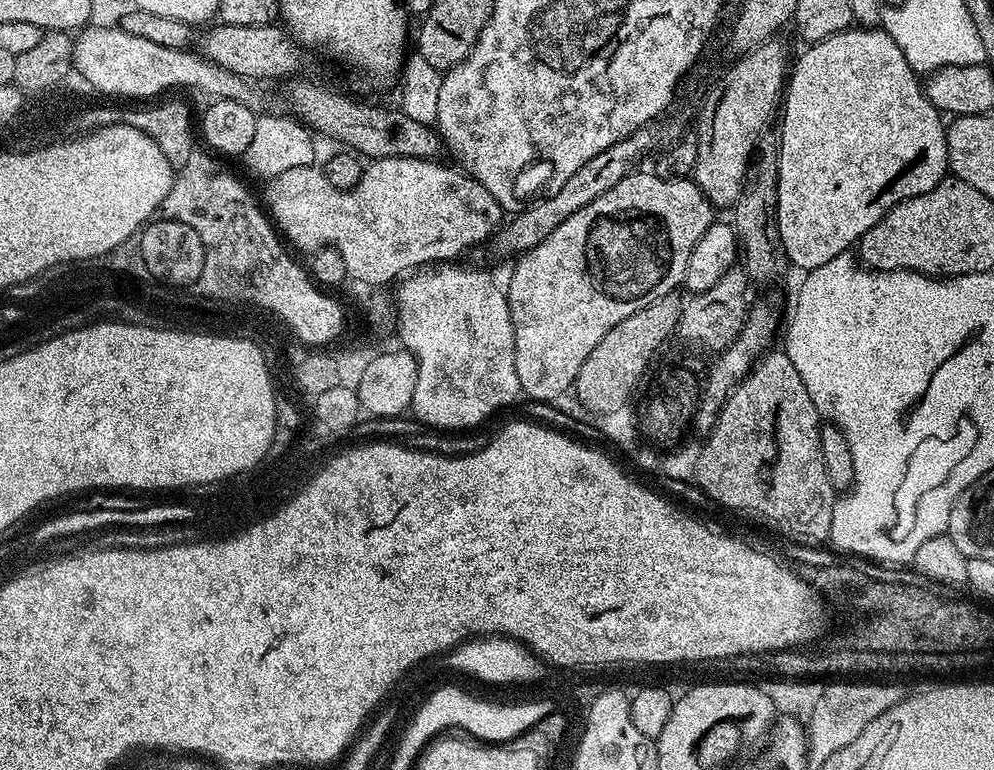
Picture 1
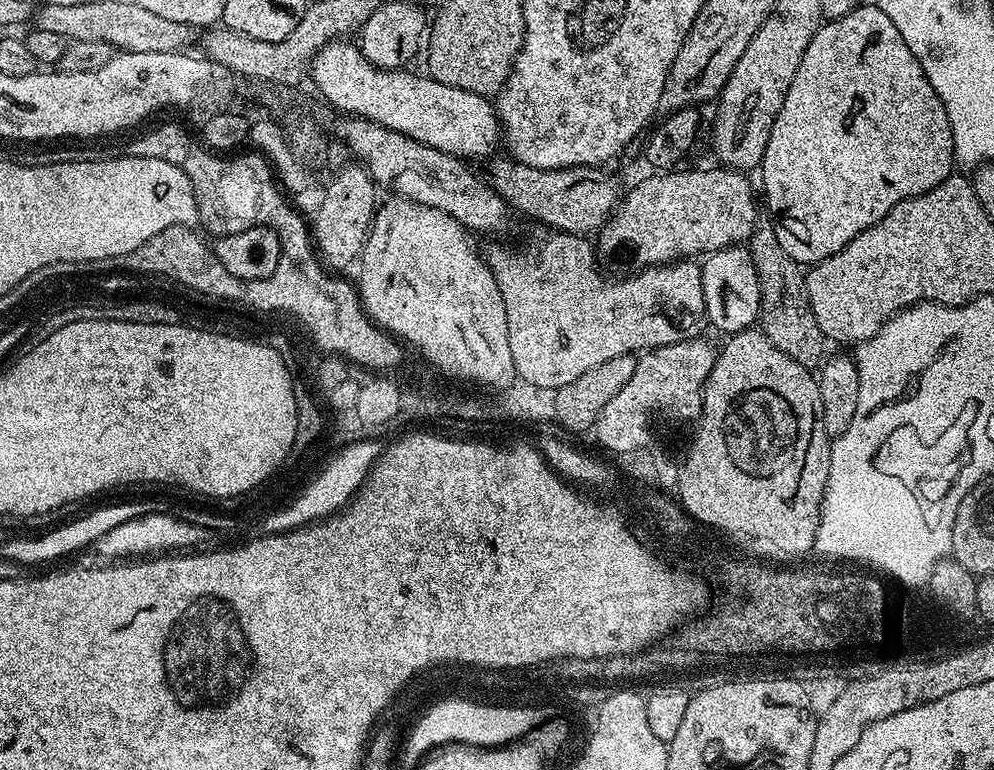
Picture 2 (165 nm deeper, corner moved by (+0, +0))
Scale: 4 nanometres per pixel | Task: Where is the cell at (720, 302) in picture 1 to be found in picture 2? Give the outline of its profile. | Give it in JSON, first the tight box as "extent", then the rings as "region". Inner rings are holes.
{"extent":[608,339,717,448],"region":[[[707,339],[683,340],[674,342],[670,346],[662,346],[645,351],[636,361],[634,374],[630,374],[628,390],[617,394],[614,401],[616,408],[616,435],[608,440],[609,446],[619,448],[638,448],[648,438],[648,418],[655,411],[667,411],[671,416],[695,415],[696,409],[702,408],[704,401],[704,383],[708,380],[710,370],[716,361],[717,349],[707,344]]]}

